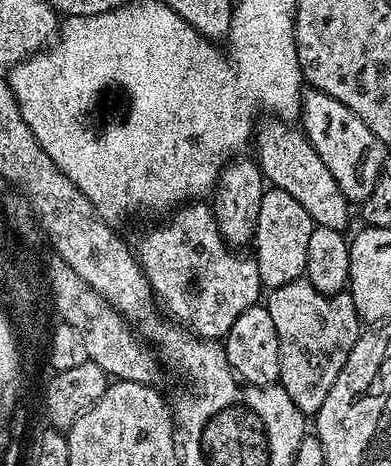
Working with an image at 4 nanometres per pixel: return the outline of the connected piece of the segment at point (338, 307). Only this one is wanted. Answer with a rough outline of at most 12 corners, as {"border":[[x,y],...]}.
{"border":[[270,289],[279,384],[321,410],[361,321],[350,291]]}

